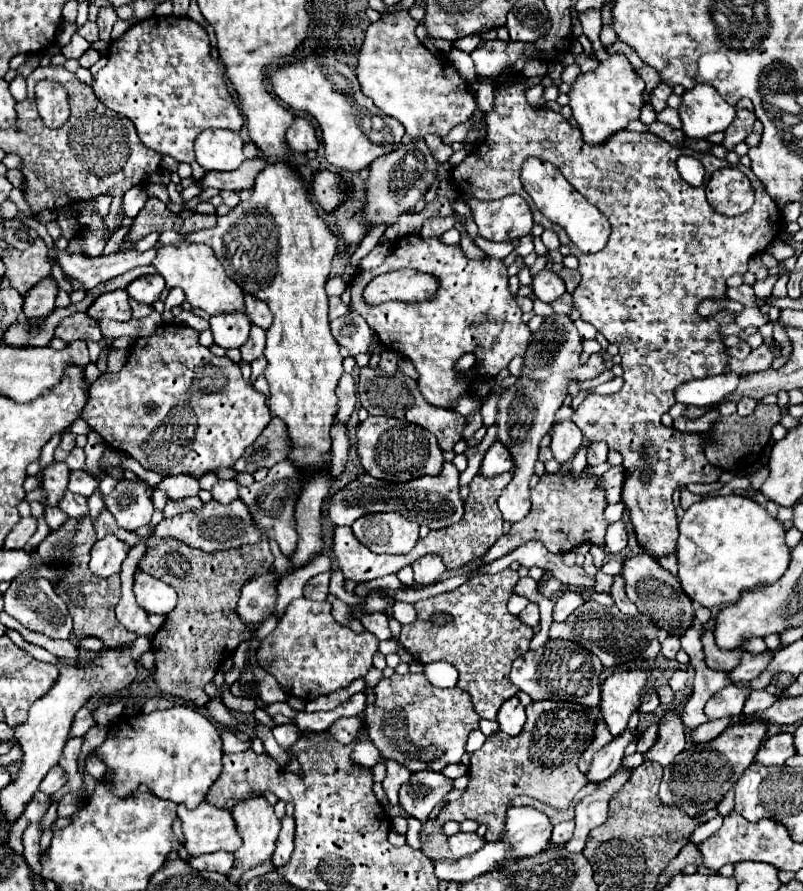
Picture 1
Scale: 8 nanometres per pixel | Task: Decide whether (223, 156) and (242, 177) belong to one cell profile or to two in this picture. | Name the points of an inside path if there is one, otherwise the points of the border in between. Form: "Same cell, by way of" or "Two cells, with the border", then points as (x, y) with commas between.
Two cells, with the border (206, 171), (233, 171), (236, 170), (246, 160)

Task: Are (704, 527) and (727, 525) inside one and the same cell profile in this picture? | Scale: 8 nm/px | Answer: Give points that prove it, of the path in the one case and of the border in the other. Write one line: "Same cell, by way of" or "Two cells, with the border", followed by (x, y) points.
Same cell, by way of (716, 534)

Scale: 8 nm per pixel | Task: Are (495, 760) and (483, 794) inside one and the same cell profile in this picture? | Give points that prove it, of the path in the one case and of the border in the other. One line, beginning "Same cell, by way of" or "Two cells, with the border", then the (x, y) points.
Same cell, by way of (496, 779)

